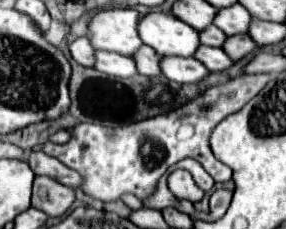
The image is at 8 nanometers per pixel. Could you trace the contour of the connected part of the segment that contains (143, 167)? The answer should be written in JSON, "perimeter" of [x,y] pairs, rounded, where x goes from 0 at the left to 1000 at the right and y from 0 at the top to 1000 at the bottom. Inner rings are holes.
{"perimeter":[[[843,323],[724,384],[689,428],[647,445],[591,498],[556,498],[556,515],[514,515],[500,533],[458,533],[423,559],[269,541],[248,568],[248,611],[238,624],[210,633],[168,616],[147,655],[213,699],[248,742],[276,751],[290,769],[290,803],[276,821],[360,882],[409,873],[437,838],[472,847],[486,873],[514,865],[542,830],[549,786],[584,751],[584,734],[640,690],[689,699],[752,777],[752,795],[794,795],[808,786],[808,734],[745,681],[731,646],[738,568],[780,515],[843,480],[850,454],[899,419],[934,349],[941,323]]]}

